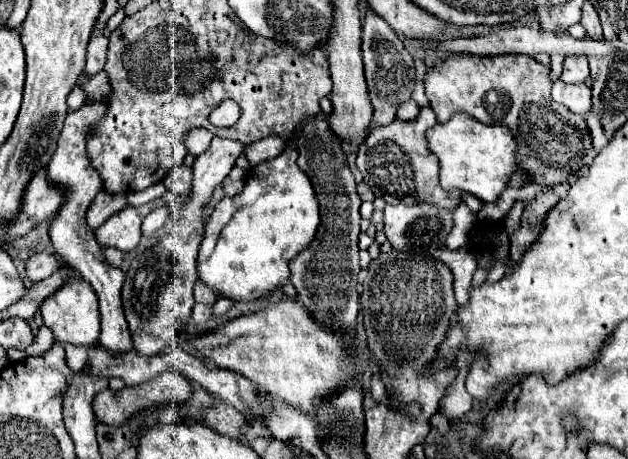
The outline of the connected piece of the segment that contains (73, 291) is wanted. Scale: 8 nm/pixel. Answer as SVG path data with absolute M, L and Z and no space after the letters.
M81 278L81 282L73 282L73 286L63 286L53 294L53 298L47 298L45 304L41 304L41 316L43 324L53 330L53 336L57 342L71 342L71 344L93 344L99 338L99 302L93 294L93 288Z

